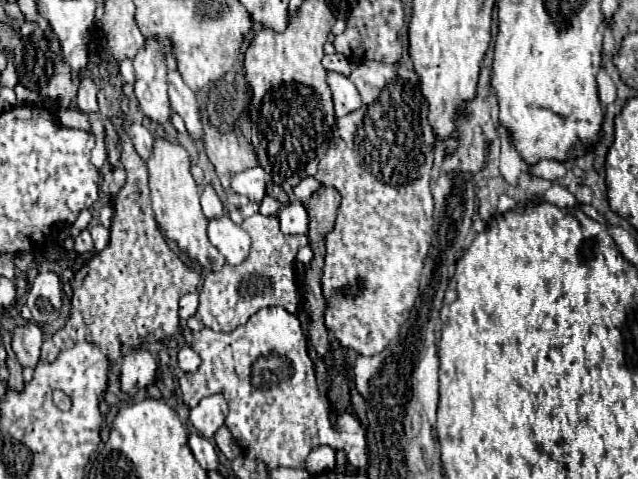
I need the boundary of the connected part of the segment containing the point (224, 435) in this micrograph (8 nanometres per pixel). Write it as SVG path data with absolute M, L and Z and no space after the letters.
M221 427L221 429L217 431L217 435L215 435L215 443L217 443L217 447L221 449L221 453L223 453L227 459L231 459L231 461L233 461L235 455L239 455L239 451L241 451L227 427Z

